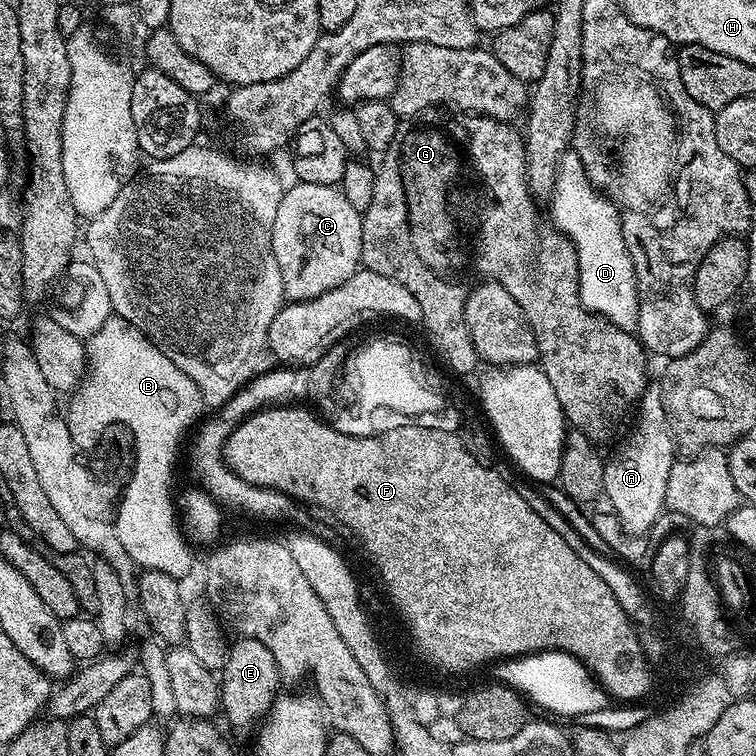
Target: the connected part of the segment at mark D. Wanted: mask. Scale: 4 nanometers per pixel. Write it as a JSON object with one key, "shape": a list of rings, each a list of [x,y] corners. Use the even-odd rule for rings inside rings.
{"shape":[[[569,150],[562,154],[556,171],[554,190],[550,197],[552,203],[552,220],[557,232],[567,236],[568,241],[574,246],[578,258],[578,278],[580,279],[580,300],[589,312],[598,316],[604,316],[614,326],[630,333],[636,332],[638,322],[638,302],[640,299],[636,294],[636,275],[632,259],[628,253],[628,247],[622,234],[620,225],[620,211],[605,193],[593,184],[588,176],[585,161],[580,161],[580,156],[575,150]]]}

